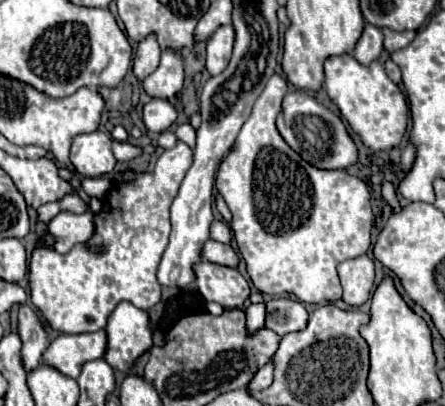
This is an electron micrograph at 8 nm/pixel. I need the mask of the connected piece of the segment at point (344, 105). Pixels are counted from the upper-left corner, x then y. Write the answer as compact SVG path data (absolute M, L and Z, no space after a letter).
M351 53L331 55L323 63L325 67L325 91L329 99L339 107L341 115L347 119L353 131L361 135L361 141L373 149L393 149L405 135L407 129L407 101L401 89L385 75L385 69L379 61L373 61L369 67L353 59Z

